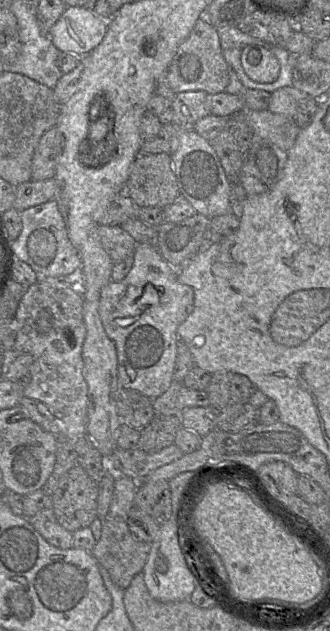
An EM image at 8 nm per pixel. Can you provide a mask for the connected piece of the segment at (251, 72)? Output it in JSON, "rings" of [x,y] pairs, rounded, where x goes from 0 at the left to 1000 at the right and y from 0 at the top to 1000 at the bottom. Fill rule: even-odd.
{"rings":[[[748,71],[730,78],[730,105],[742,117],[782,132],[830,130],[848,116],[836,89],[803,74]]]}

